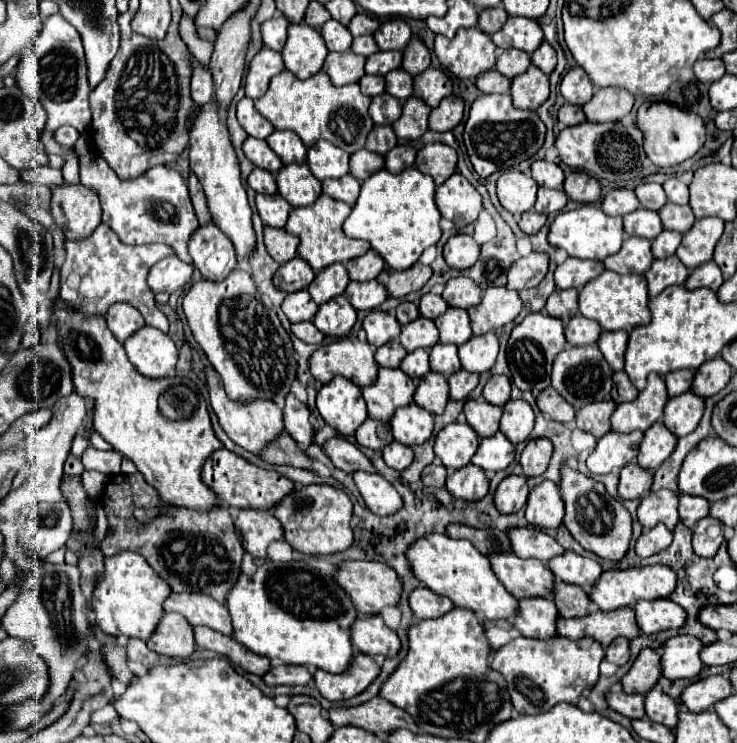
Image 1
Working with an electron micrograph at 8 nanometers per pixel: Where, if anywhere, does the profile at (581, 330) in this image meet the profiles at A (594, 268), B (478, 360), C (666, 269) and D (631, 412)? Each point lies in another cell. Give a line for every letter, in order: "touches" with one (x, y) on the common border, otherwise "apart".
A: apart
B: apart
C: apart
D: apart

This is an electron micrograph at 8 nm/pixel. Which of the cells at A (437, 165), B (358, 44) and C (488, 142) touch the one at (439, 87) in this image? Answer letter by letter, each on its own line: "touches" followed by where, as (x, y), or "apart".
A: apart
B: apart
C: apart

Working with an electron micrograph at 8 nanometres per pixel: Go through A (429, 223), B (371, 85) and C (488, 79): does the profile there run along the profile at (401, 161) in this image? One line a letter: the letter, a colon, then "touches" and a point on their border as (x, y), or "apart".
A: touches (398, 172)
B: apart
C: apart

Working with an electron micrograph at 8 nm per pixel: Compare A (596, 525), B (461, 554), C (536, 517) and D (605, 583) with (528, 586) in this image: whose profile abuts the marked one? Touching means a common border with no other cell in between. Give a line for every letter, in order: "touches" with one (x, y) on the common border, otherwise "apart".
A: apart
B: touches (499, 579)
C: apart
D: apart

